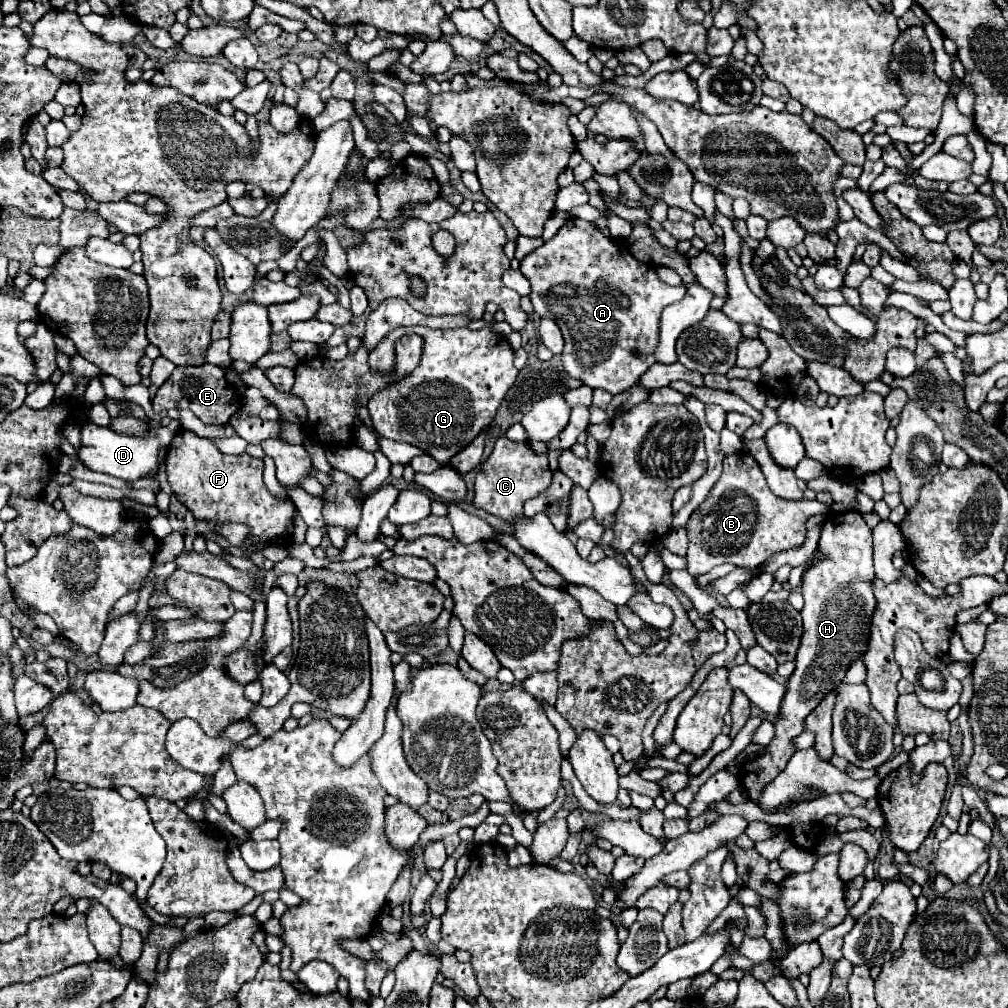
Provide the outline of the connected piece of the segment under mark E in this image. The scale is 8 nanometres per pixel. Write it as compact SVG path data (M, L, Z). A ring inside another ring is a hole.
M213 364L201 366L177 366L173 374L159 386L153 398L153 410L159 414L163 410L191 410L203 424L227 424L229 418L241 408L239 392L225 380L225 370Z

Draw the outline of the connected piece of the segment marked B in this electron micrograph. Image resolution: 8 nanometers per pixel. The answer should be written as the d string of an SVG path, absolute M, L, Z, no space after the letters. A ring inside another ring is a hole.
M749 452L725 456L721 478L685 526L689 534L689 550L685 556L687 572L691 576L701 576L723 562L759 568L773 554L801 546L805 540L805 522L815 514L827 516L829 506L819 500L785 500L775 496L759 464L749 458Z

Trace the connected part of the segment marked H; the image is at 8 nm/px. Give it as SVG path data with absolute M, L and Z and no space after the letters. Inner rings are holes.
M831 512L827 516L817 546L819 558L813 560L801 580L801 594L805 598L801 610L803 636L795 660L797 668L789 678L785 702L781 704L781 718L775 722L775 738L769 742L765 756L743 764L739 772L741 786L751 800L759 798L763 786L771 782L793 756L795 748L791 746L791 738L803 732L801 726L807 714L825 698L825 694L843 682L847 668L869 648L871 618L877 608L873 596L875 570L871 544L871 528L859 512Z

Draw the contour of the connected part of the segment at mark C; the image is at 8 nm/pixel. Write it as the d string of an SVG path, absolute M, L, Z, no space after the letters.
M501 436L495 442L491 456L481 464L475 480L475 508L481 508L505 522L523 514L523 502L529 498L539 496L549 488L553 480L553 472L549 468L547 454L537 454L531 450L527 442L511 442L509 438Z

